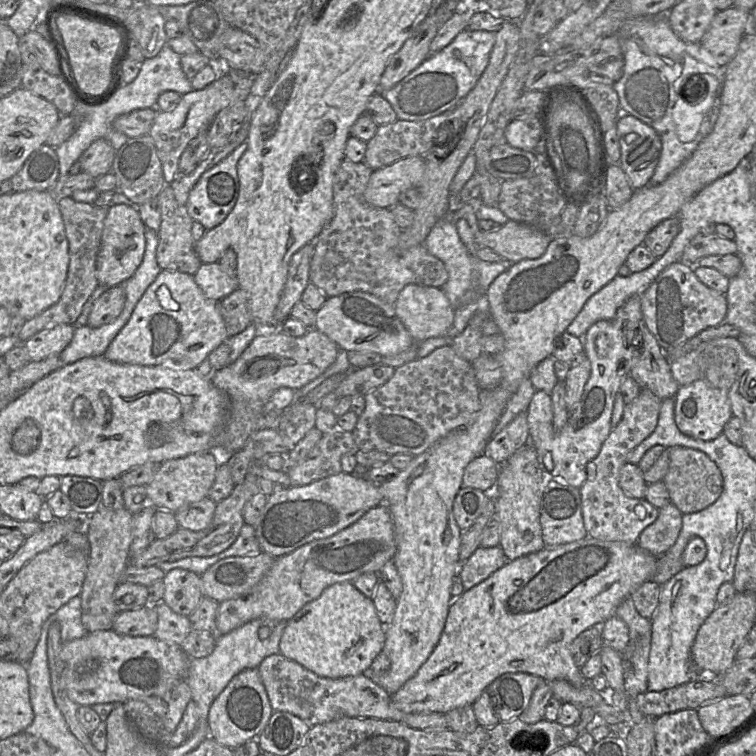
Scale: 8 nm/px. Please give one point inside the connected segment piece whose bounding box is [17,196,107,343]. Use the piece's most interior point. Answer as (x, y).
(84, 222)

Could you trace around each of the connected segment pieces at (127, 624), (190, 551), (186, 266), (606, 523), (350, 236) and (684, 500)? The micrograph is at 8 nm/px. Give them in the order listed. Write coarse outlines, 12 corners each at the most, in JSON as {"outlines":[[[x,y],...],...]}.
{"outlines":[[[154,604],[120,611],[112,630],[132,637],[153,636]],[[254,461],[204,530],[179,527],[130,559],[136,567],[219,554],[237,539],[259,490]],[[170,184],[156,197],[160,269],[194,275],[193,219]],[[661,402],[625,404],[579,488],[588,536],[635,544],[657,507],[619,485]],[[347,158],[334,216],[315,239],[310,282],[391,305],[407,284],[442,288],[424,245],[395,253],[402,229]],[[668,447],[663,478],[670,500],[689,514],[723,491],[718,466],[702,451]]]}

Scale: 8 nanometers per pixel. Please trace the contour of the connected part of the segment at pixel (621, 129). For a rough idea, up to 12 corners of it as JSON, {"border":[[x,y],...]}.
{"border":[[627,115],[616,121],[620,165],[633,189],[660,159],[657,132]]}

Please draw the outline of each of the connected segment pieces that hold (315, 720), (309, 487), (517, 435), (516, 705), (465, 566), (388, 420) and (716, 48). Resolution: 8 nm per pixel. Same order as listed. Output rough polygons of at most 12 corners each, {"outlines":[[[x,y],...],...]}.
{"outlines":[[[280,653],[258,670],[272,709],[311,726],[340,718],[449,729],[405,713],[368,671],[320,677]],[[341,471],[269,496],[253,527],[277,558],[383,504]],[[527,412],[496,432],[483,453],[498,465],[529,444]],[[505,673],[488,687],[499,720],[528,707],[544,679]],[[498,546],[479,547],[460,566],[464,591],[507,562]],[[450,345],[365,394],[358,448],[417,456],[481,407]],[[718,11],[700,44],[720,67],[736,55],[750,12]]]}

